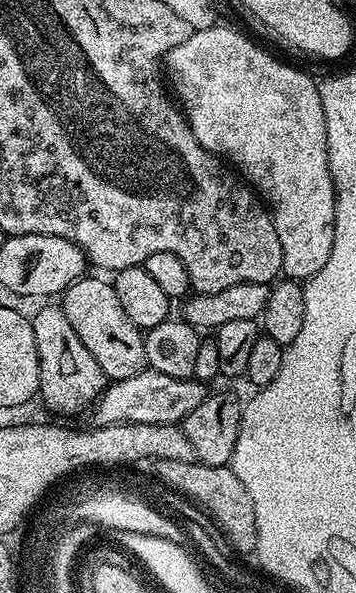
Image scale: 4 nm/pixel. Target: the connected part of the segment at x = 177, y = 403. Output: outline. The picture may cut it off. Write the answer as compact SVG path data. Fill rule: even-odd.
M143 369L132 377L113 380L98 398L92 408L93 422L99 427L107 427L110 423L173 423L181 424L206 400L207 384L197 379L173 379L164 373L156 373Z

